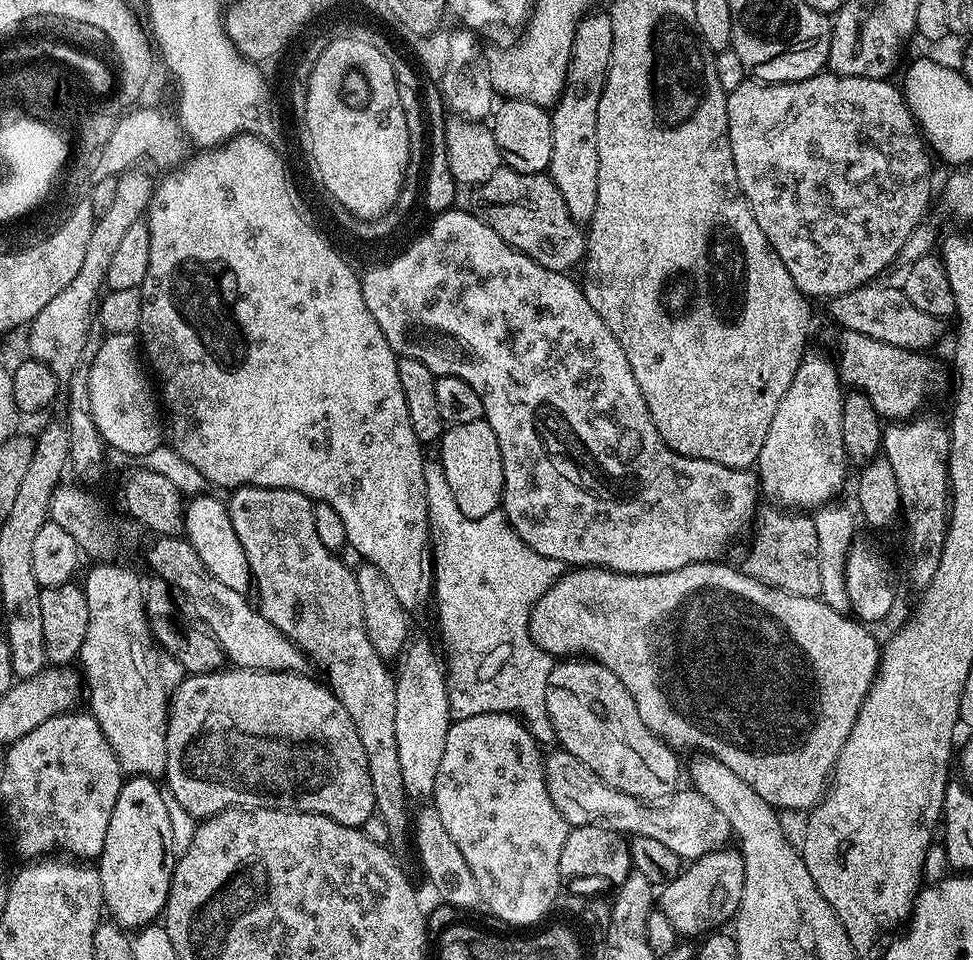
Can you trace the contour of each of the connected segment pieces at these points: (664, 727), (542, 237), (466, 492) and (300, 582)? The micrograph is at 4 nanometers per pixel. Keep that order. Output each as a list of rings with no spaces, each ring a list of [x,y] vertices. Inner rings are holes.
[[[697,562],[682,566],[678,570],[654,572],[648,576],[637,576],[630,572],[595,566],[573,567],[565,571],[540,595],[528,613],[528,636],[537,647],[547,652],[549,657],[568,658],[571,657],[568,656],[571,652],[580,652],[576,654],[583,654],[595,663],[610,669],[618,678],[618,682],[622,682],[622,686],[626,686],[626,690],[634,698],[638,714],[642,714],[642,722],[646,722],[648,729],[673,749],[696,748],[692,750],[717,760],[722,766],[738,774],[742,782],[749,784],[765,803],[771,804],[777,810],[811,810],[819,804],[820,797],[824,795],[838,754],[858,718],[864,699],[868,697],[872,688],[876,669],[880,666],[881,645],[876,645],[875,638],[864,630],[866,628],[861,623],[855,619],[847,620],[830,605],[823,604],[823,599],[792,596],[788,592],[761,583],[751,575],[743,576],[732,568],[714,563],[718,562]]]
[[[501,166],[496,172],[490,174],[481,184],[475,185],[468,196],[471,211],[482,223],[490,226],[502,242],[506,242],[516,252],[529,256],[531,260],[537,260],[544,268],[551,272],[567,273],[581,263],[586,256],[586,236],[575,223],[570,222],[568,211],[562,202],[552,182],[552,177],[547,174],[522,174],[515,172],[513,168]]]
[[[483,419],[478,422],[453,424],[441,435],[438,447],[440,447],[438,462],[444,468],[446,482],[452,491],[451,499],[456,500],[455,511],[466,520],[481,520],[484,516],[493,515],[501,507],[504,494],[502,458],[498,450],[498,442],[494,438],[494,430],[490,430],[490,426]]]
[[[245,486],[231,493],[227,519],[232,522],[234,534],[245,545],[250,546],[253,557],[260,559],[260,580],[264,584],[276,584],[276,596],[288,608],[296,611],[296,621],[276,620],[275,628],[291,640],[309,661],[312,660],[324,671],[323,679],[338,693],[341,706],[356,727],[362,750],[370,770],[370,782],[376,795],[378,812],[389,825],[395,826],[404,816],[404,792],[406,785],[400,773],[400,762],[396,756],[396,679],[388,673],[383,657],[377,654],[366,638],[362,618],[362,598],[358,590],[356,573],[340,561],[333,552],[326,550],[318,539],[316,510],[313,501],[301,492],[289,488],[254,488]],[[244,500],[264,500],[261,508],[252,512],[252,528],[244,528]]]

